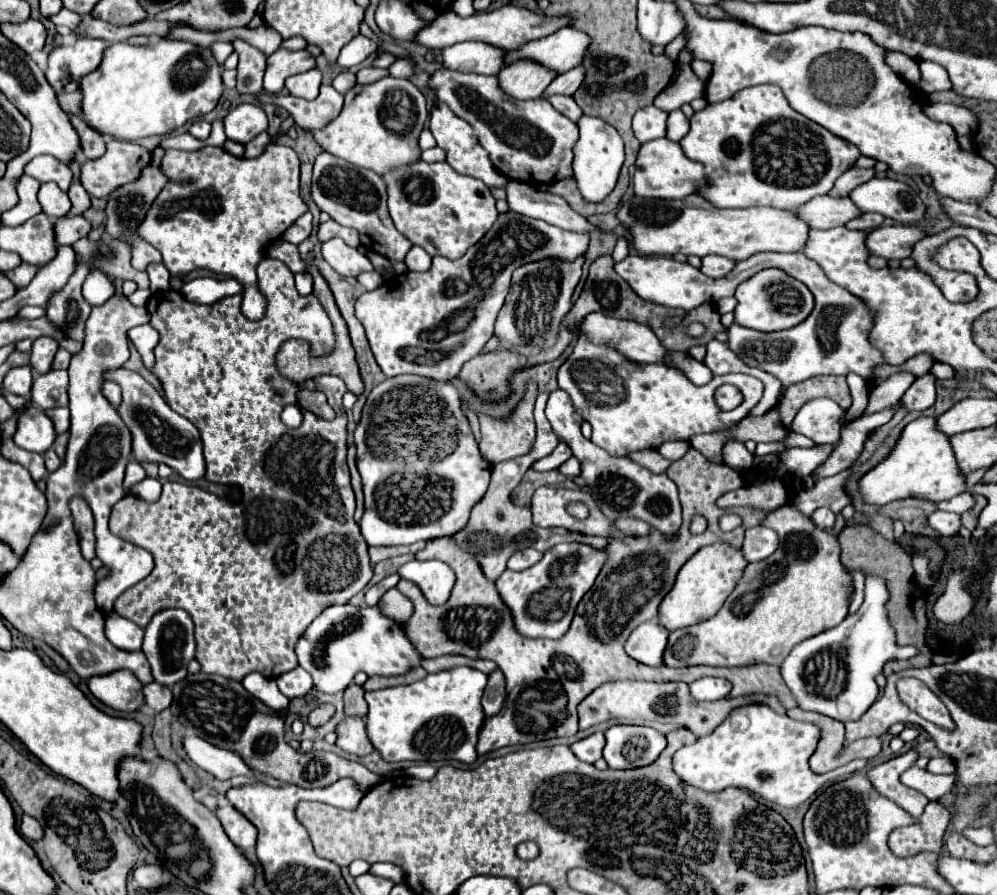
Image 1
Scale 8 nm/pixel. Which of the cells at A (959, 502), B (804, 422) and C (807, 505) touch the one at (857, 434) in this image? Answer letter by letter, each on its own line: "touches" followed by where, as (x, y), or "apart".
A: apart
B: touches (840, 433)
C: touches (832, 475)

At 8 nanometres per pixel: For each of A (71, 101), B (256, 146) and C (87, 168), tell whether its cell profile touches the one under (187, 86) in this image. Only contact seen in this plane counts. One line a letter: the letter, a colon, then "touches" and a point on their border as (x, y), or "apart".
A: touches (81, 100)
B: apart
C: touches (120, 139)

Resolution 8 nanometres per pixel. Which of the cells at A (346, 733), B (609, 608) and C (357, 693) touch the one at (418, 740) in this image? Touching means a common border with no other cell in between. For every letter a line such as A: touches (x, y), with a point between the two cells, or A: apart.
A: touches (367, 734)
B: touches (478, 735)
C: touches (366, 704)

